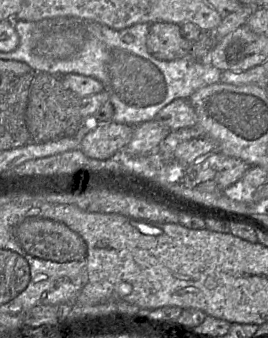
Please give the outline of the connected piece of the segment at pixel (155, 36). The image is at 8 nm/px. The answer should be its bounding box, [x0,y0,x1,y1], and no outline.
[146,22,190,61]

